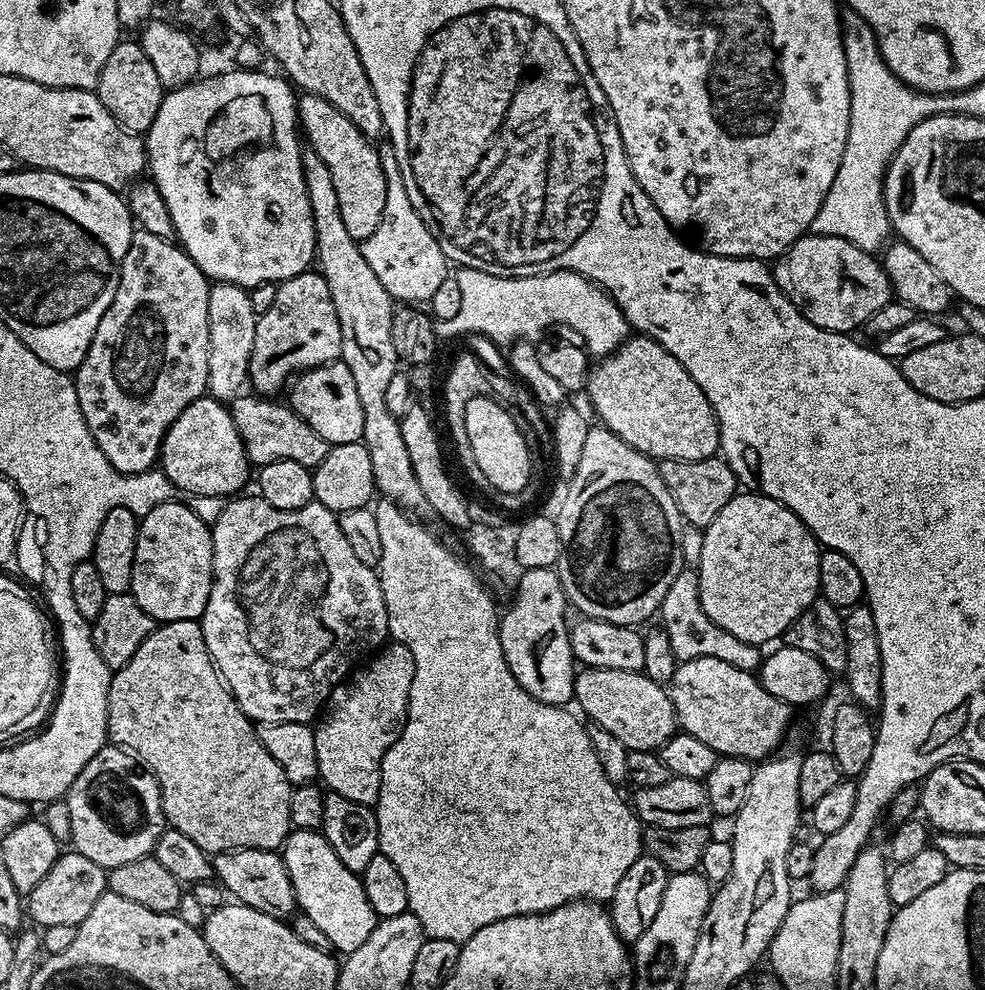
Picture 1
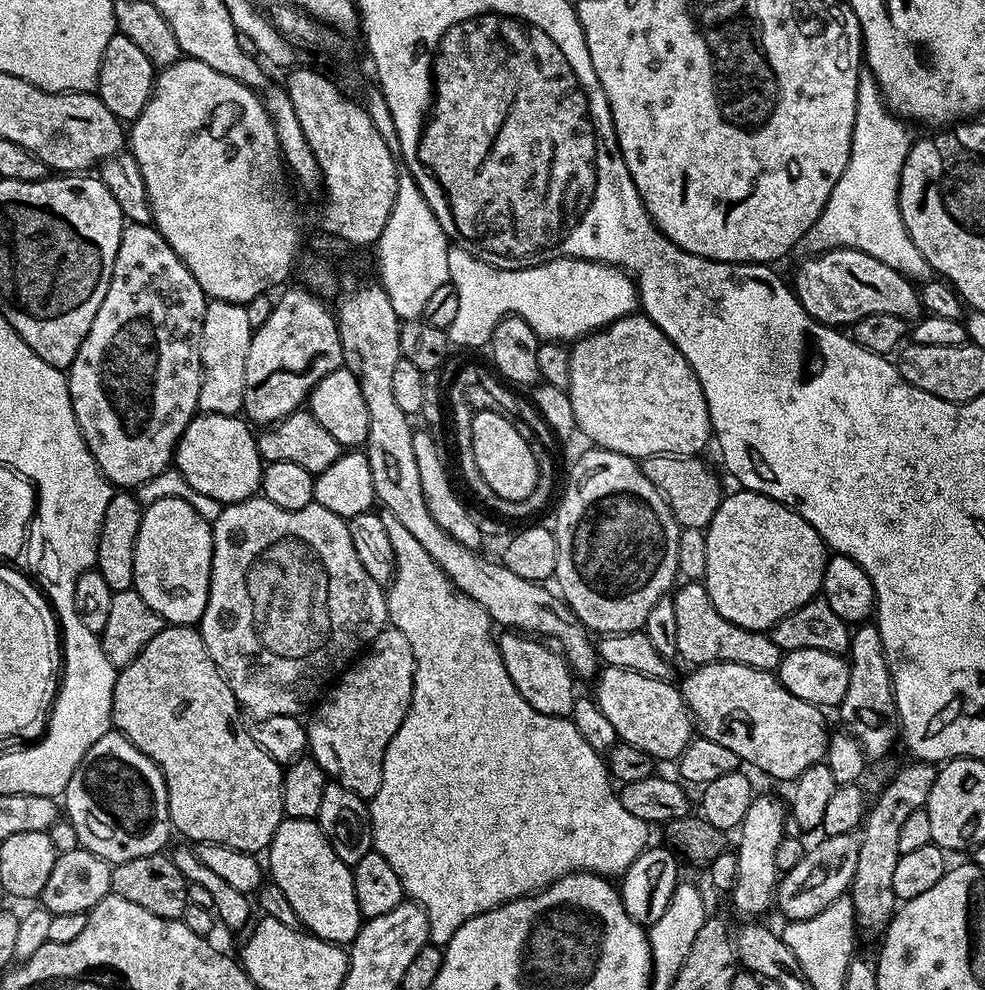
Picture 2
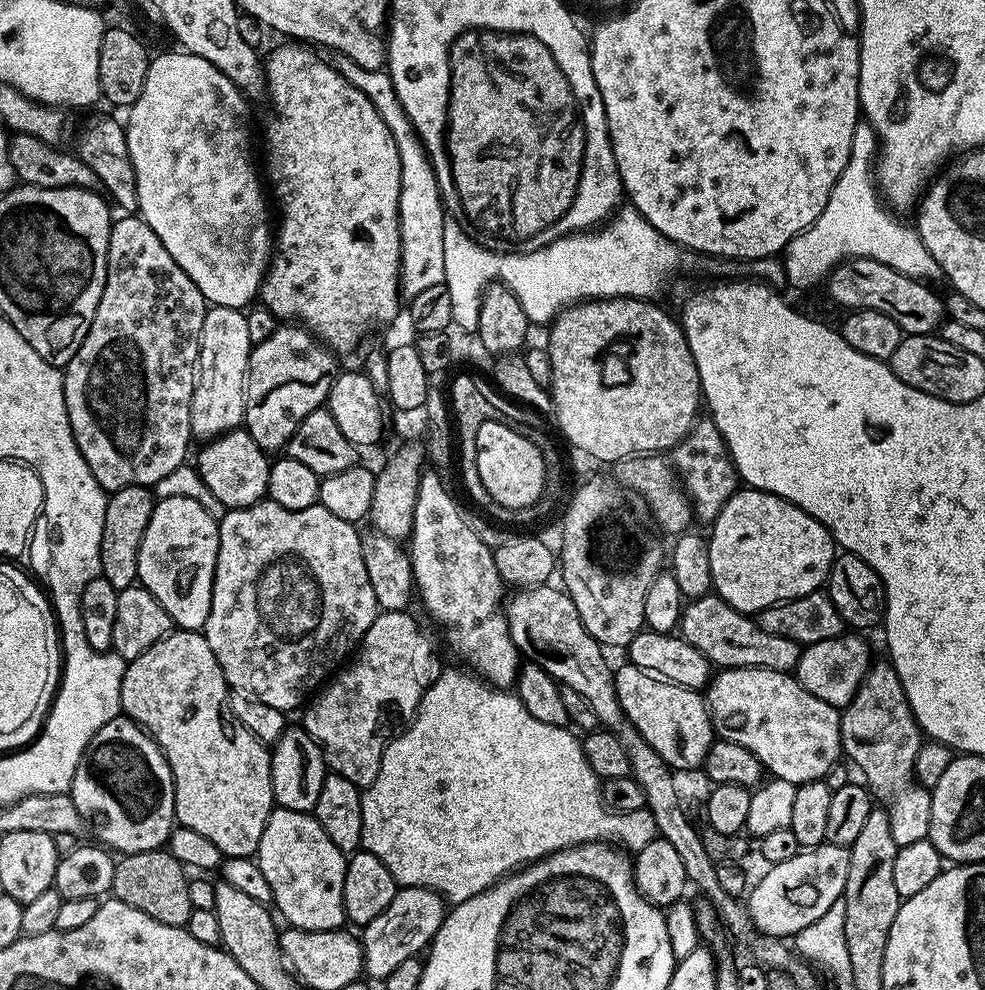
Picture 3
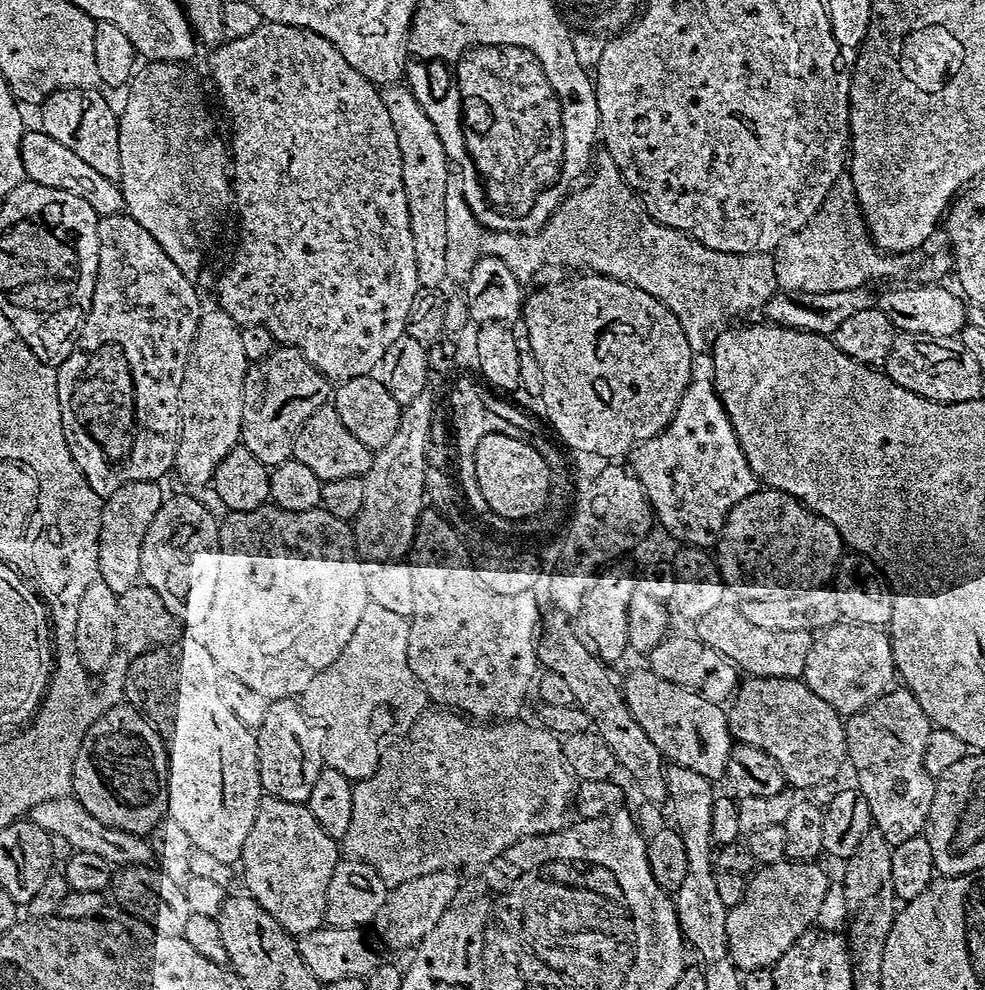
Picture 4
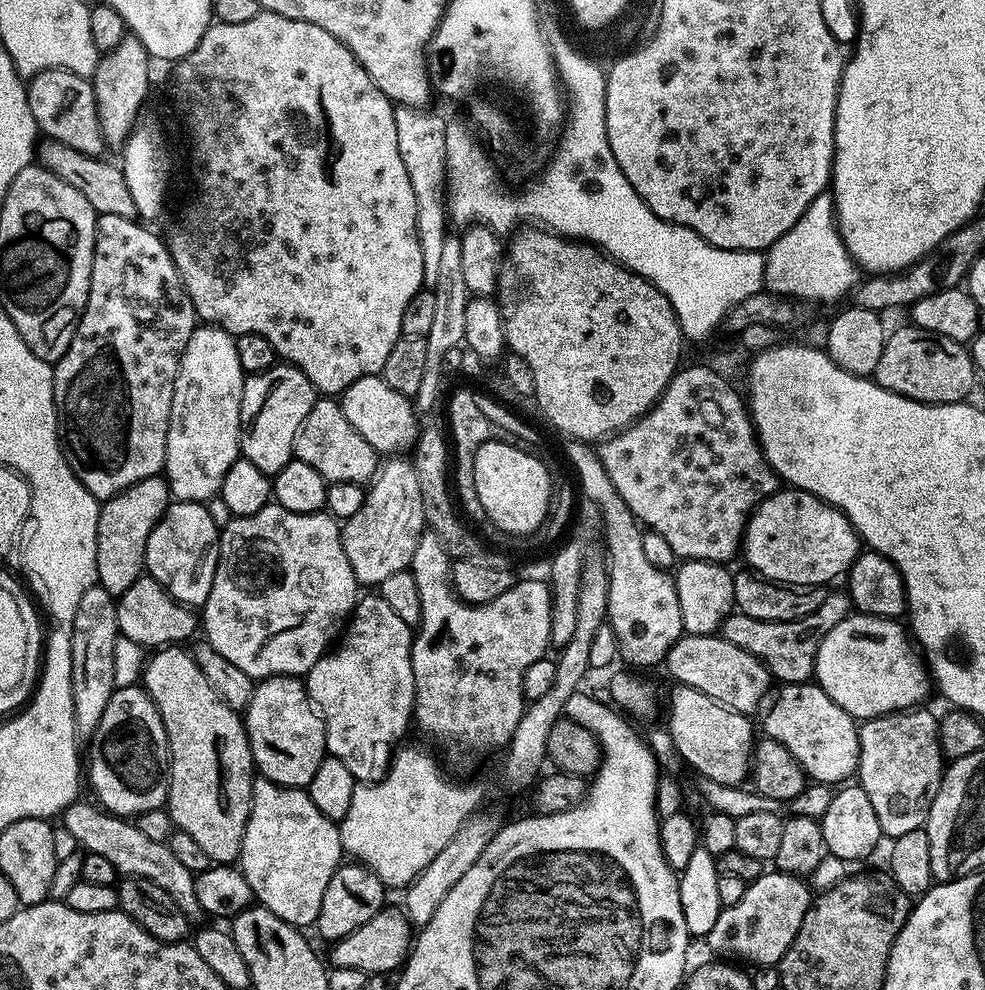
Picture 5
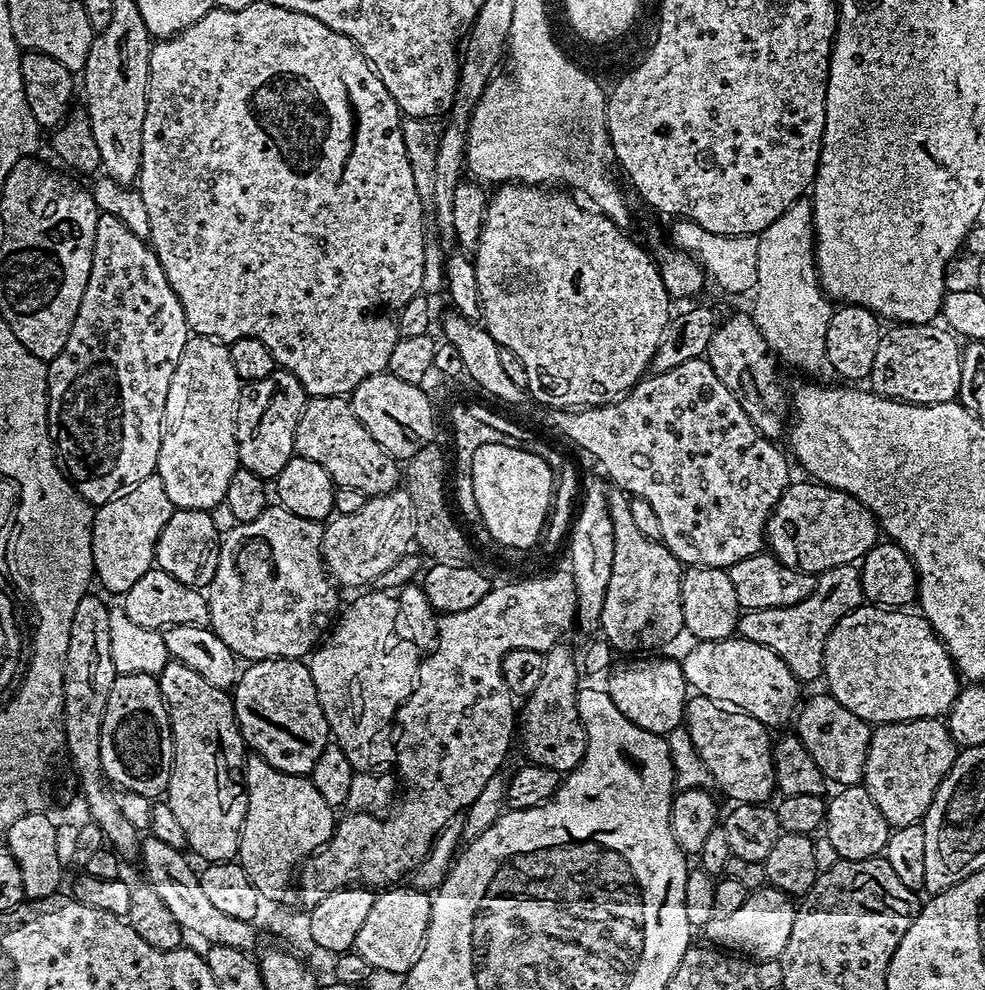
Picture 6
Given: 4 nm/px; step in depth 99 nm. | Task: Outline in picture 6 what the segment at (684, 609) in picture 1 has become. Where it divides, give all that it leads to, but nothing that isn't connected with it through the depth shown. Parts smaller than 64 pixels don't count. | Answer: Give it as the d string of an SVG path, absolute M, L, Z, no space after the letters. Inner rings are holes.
M856 564L834 566L830 570L819 573L815 577L814 590L802 602L785 608L770 610L745 611L740 617L738 632L750 642L758 642L758 646L766 646L790 666L796 679L801 682L820 680L824 674L824 651L828 635L834 626L848 612L861 607L864 591L860 585L860 570Z

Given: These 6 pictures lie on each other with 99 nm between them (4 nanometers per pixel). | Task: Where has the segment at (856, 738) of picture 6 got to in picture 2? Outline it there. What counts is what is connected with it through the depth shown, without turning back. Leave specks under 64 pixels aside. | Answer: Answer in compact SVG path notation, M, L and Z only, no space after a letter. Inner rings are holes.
M718 662L717 664L702 664L691 669L692 673L685 678L682 683L682 691L684 700L688 704L688 710L692 713L692 719L695 727L699 729L703 736L710 738L710 742L719 742L721 746L726 746L726 750L734 750L734 754L745 765L753 764L760 772L769 772L776 780L795 781L796 777L806 771L810 766L821 763L824 758L824 752L828 749L828 737L830 728L824 725L825 713L817 708L815 704L810 702L802 702L802 698L794 698L794 694L790 694L790 690L786 690L786 686L782 686L782 682L771 672L763 672L757 668L750 666L742 666L734 662Z

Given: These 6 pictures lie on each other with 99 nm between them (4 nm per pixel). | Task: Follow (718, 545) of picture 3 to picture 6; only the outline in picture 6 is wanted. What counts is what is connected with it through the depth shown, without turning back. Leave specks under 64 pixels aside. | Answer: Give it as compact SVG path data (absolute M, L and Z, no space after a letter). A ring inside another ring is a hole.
M819 482L789 483L766 525L771 555L788 568L819 574L834 566L856 564L878 543L876 517L862 502Z

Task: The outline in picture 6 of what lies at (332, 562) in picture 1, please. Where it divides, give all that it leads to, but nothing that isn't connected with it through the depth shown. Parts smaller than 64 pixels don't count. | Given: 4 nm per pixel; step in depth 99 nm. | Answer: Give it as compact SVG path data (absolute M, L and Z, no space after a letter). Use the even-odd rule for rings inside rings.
M269 506L264 509L262 514L258 514L258 518L254 518L245 524L237 522L234 526L234 530L230 530L230 534L226 534L222 537L220 542L220 561L216 567L216 573L214 574L211 584L207 585L206 588L208 605L210 606L210 616L212 618L210 627L213 632L218 634L218 638L222 638L222 642L226 642L226 646L241 661L255 662L258 660L275 660L278 656L286 658L287 660L299 660L307 657L309 653L317 647L318 641L321 639L320 628L325 627L324 629L327 629L329 627L328 615L330 615L332 611L334 611L333 613L337 611L336 592L332 589L334 584L330 579L328 569L326 569L324 559L321 556L323 534L324 528L321 527L317 521L298 518L298 514L290 514L290 510L279 506Z

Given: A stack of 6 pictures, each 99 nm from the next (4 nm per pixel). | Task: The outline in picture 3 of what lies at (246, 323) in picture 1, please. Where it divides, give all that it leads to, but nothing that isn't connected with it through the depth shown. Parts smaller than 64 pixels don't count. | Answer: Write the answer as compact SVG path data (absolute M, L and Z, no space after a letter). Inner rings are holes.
M209 307L204 313L202 334L200 335L200 362L196 377L194 398L190 402L190 426L193 437L207 442L225 432L237 431L244 423L246 410L246 394L244 382L248 378L248 359L254 345L250 342L250 333L246 327L246 315L238 308Z

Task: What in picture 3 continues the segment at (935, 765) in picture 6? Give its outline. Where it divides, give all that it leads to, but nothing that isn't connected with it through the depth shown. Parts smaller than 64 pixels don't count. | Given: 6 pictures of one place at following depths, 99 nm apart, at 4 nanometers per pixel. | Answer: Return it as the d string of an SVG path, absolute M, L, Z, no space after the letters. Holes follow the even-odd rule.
M884 658L877 664L875 661L854 698L840 712L840 746L843 755L860 767L863 783L888 813L890 834L897 848L928 839L932 794L916 781L914 770L914 758L921 743L922 733L916 715L912 713L894 666Z

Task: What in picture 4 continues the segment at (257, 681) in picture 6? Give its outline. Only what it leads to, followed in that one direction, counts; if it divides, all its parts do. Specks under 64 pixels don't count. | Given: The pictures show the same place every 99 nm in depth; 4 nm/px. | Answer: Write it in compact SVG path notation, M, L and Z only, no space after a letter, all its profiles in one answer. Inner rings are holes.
M295 699L273 700L266 710L266 718L256 732L260 781L265 793L286 802L307 804L310 790L324 762L324 738L321 729L304 715Z

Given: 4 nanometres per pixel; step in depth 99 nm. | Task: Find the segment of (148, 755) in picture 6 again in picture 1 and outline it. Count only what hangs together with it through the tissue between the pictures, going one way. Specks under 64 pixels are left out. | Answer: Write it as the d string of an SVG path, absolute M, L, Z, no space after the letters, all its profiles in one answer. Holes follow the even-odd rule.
M119 746L100 748L98 754L94 754L94 758L86 762L86 766L82 766L82 770L68 787L66 801L70 806L71 847L90 858L90 862L98 862L98 866L106 870L153 855L158 838L166 827L160 787L155 776L133 753Z

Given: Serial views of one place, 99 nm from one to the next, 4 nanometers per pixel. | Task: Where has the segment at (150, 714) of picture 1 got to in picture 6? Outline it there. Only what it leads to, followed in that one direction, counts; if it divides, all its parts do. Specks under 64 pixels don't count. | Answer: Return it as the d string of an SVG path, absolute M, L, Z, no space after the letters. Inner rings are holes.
M170 659L158 676L164 704L172 727L172 769L166 789L167 804L178 818L189 849L196 851L204 862L232 862L240 850L240 831L248 809L248 790L244 783L245 761L239 760L246 752L246 745L236 720L233 697L225 689L214 686L190 666Z

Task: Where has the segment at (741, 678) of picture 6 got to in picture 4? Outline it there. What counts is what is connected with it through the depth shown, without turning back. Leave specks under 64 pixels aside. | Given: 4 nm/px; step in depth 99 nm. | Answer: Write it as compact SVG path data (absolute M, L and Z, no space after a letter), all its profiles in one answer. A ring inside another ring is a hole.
M668 634L664 640L658 642L652 650L646 654L646 664L652 673L658 678L666 678L666 682L674 682L683 688L689 688L705 696L710 702L723 705L731 701L738 687L738 669L726 654L718 654L718 650L712 650L706 646L696 635L674 636Z

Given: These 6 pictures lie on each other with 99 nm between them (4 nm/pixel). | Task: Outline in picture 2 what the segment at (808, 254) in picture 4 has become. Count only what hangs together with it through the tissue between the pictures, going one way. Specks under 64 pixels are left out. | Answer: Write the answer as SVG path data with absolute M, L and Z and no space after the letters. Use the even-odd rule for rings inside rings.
M861 75L858 82L854 134L846 170L842 170L842 178L834 182L834 190L830 190L830 198L822 214L818 214L810 230L802 234L798 245L799 251L804 251L804 254L819 254L835 248L853 248L870 254L870 258L878 258L878 262L886 262L886 266L898 270L913 282L923 282L933 275L933 270L926 262L926 258L922 258L922 250L914 246L900 213L900 171L914 143L914 136L908 133L907 127L909 128L909 125L884 103L884 96L873 76Z

